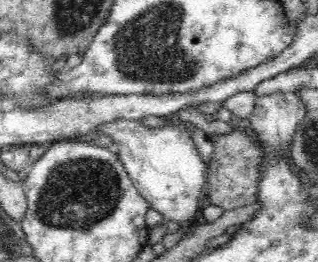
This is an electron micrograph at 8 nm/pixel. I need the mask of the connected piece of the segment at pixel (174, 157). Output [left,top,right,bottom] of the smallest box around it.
[75,119,207,225]

